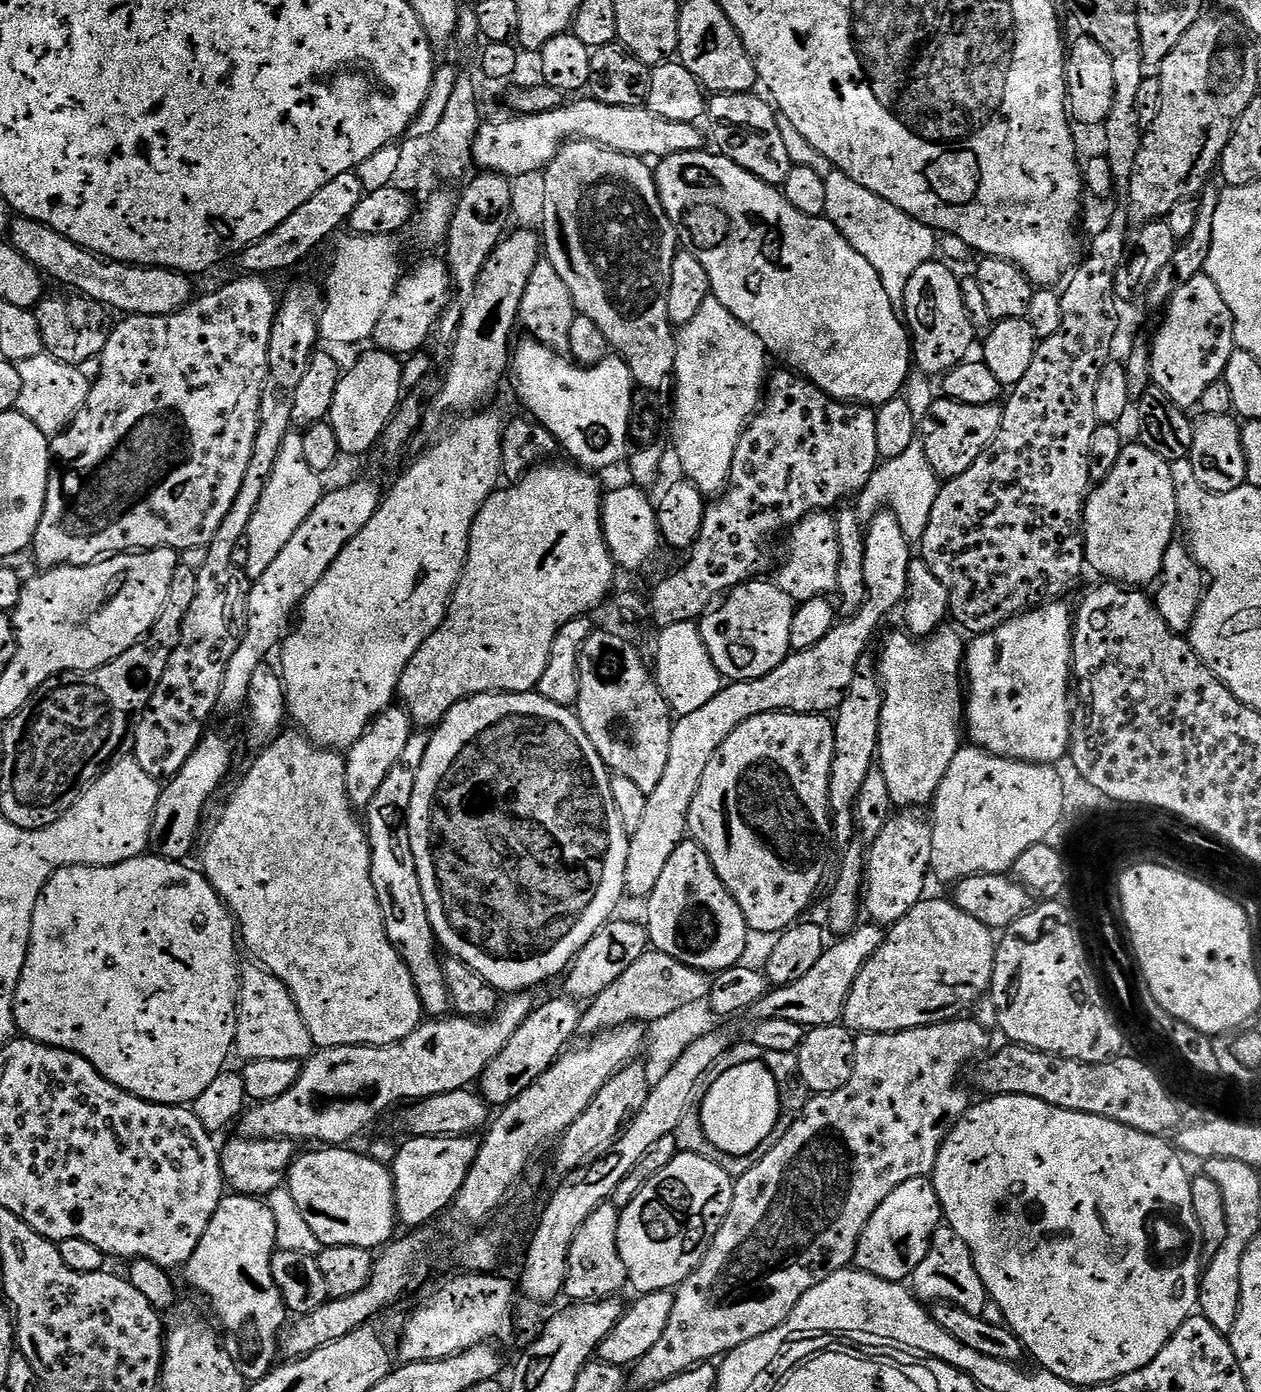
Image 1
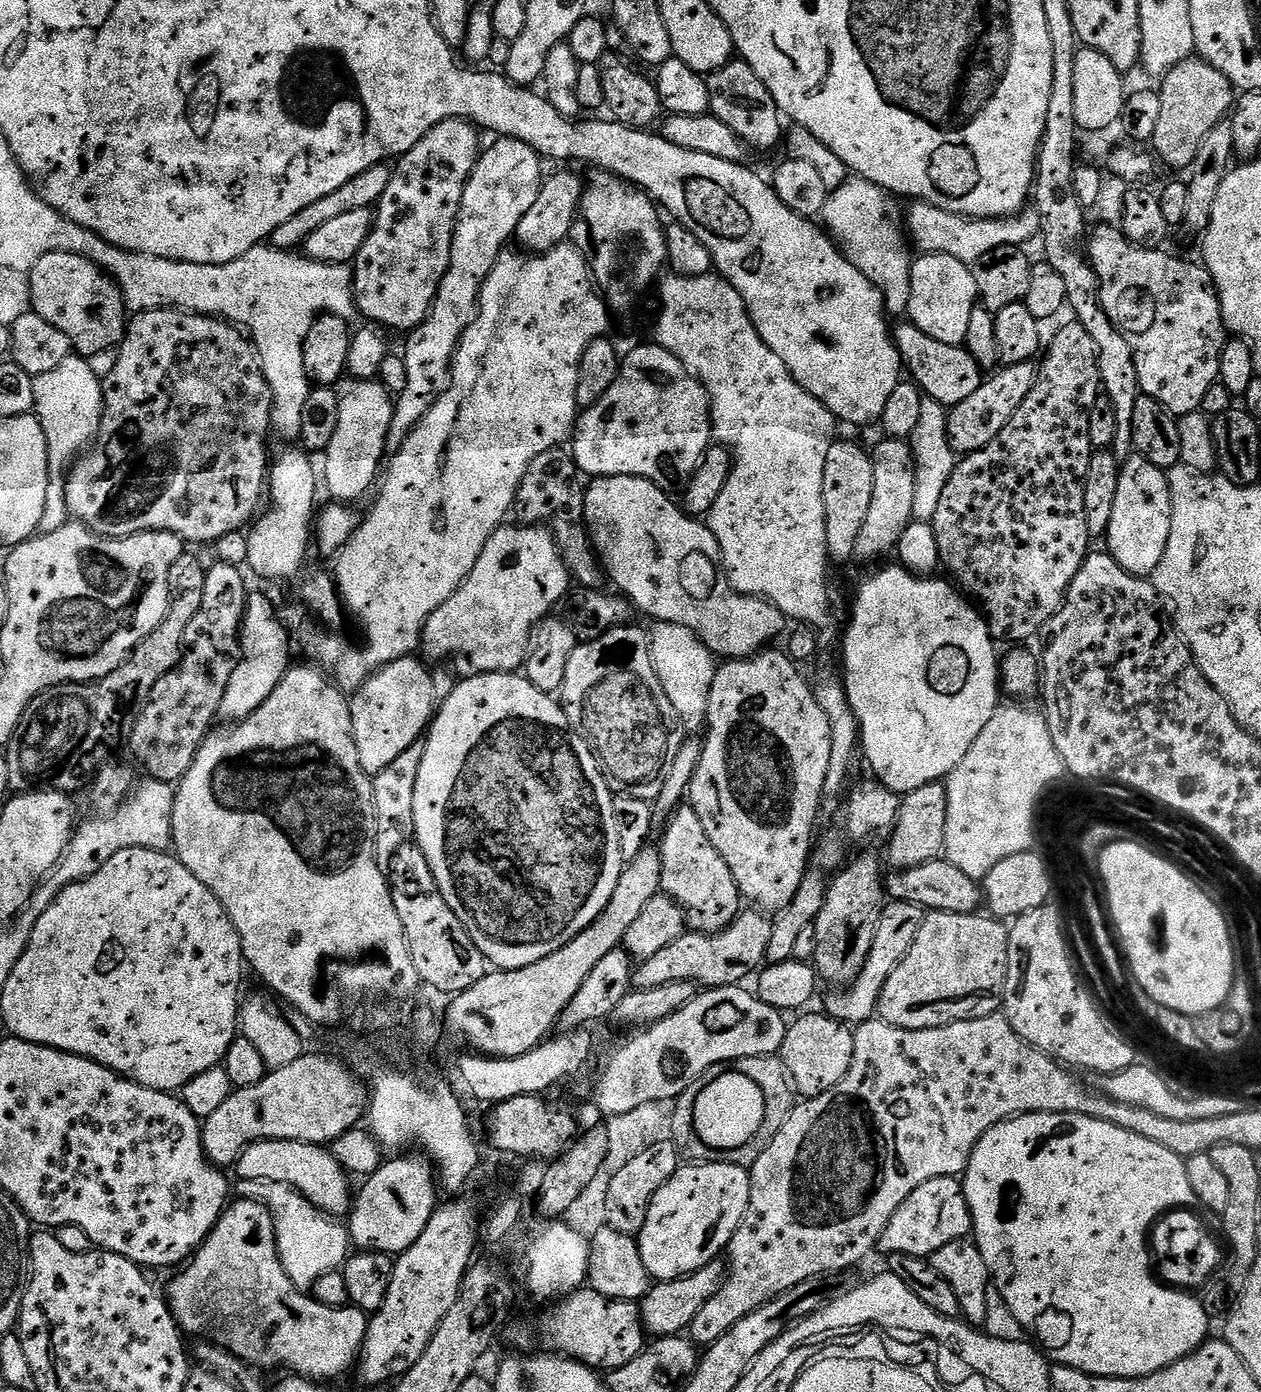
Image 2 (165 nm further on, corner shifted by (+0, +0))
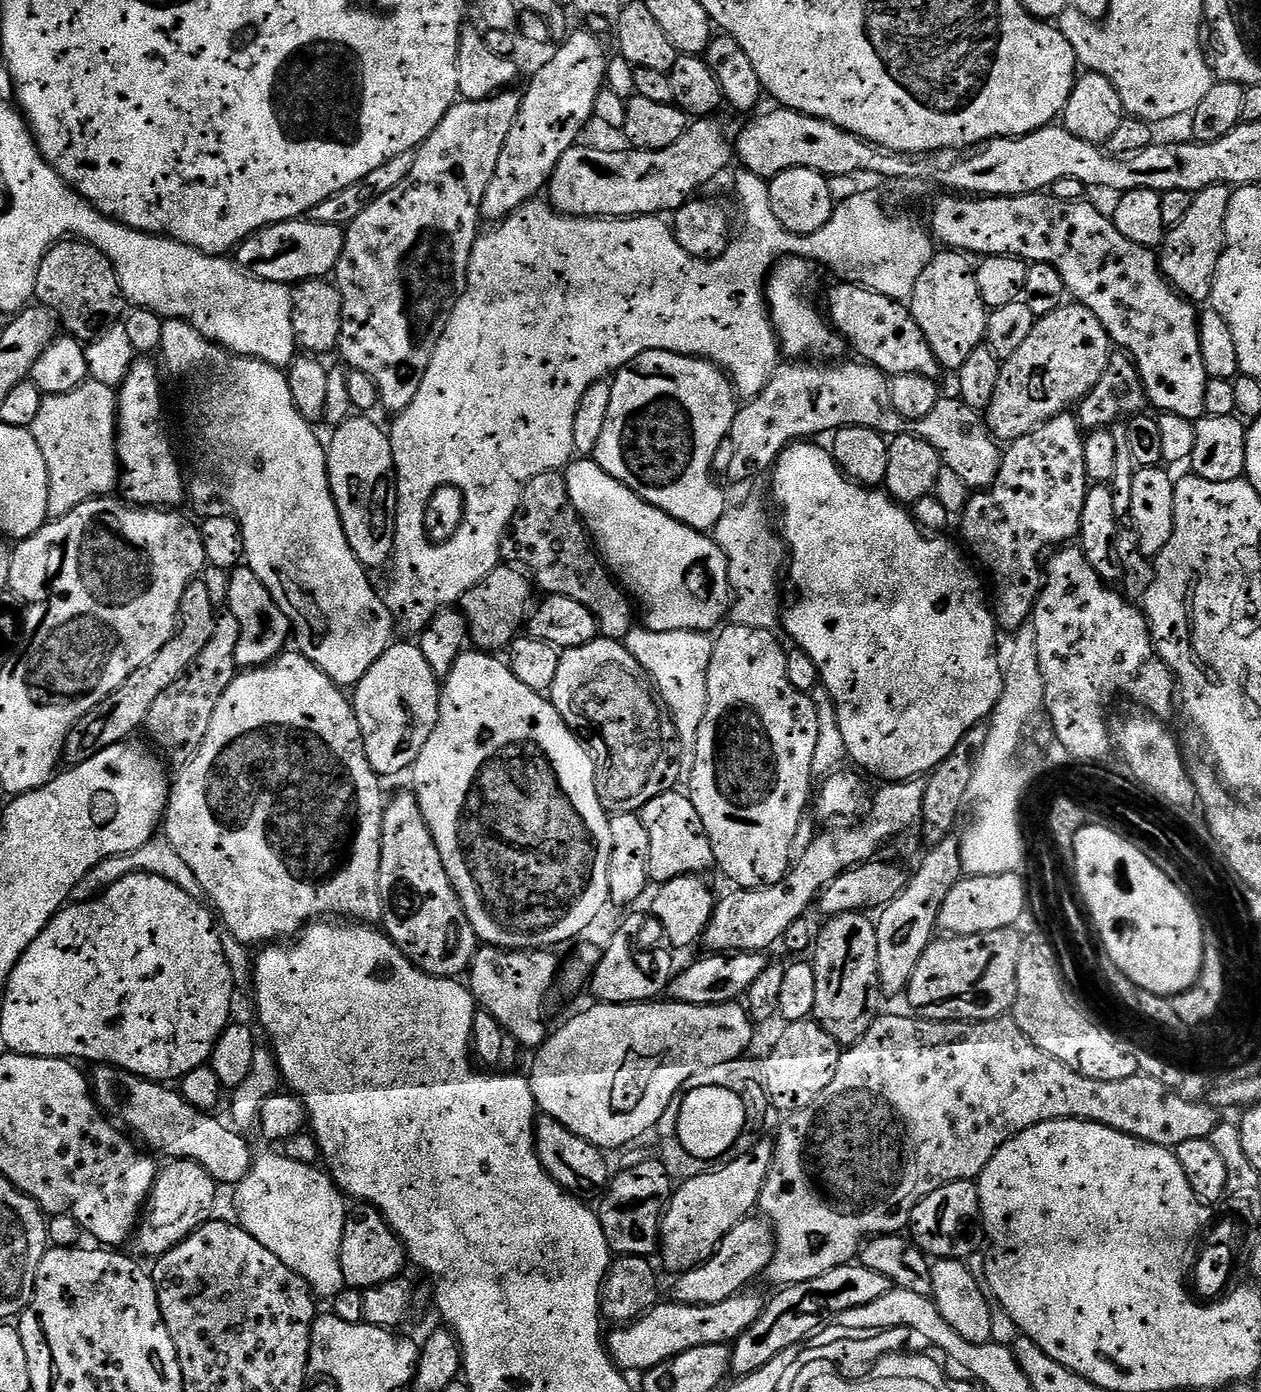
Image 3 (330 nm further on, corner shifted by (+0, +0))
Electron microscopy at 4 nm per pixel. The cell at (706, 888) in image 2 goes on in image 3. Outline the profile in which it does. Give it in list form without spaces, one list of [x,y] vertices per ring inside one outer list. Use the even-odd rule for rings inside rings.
[[[669,790],[658,794],[658,798],[650,798],[638,813],[650,834],[648,878],[657,885],[679,876],[707,873],[707,868],[711,869],[714,864],[710,838],[704,833],[702,818],[698,818],[698,810],[694,810],[692,797],[676,791]]]

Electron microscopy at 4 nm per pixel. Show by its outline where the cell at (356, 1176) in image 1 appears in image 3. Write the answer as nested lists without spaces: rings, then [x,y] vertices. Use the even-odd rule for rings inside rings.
[[[102,1064],[91,1070],[92,1095],[95,1096],[97,1104],[109,1117],[116,1118],[120,1112],[121,1118],[124,1119],[123,1127],[145,1149],[153,1153],[164,1151],[165,1157],[168,1158],[196,1160],[220,1186],[235,1186],[242,1178],[246,1178],[254,1159],[254,1151],[252,1152],[251,1146],[240,1137],[243,1135],[235,1127],[215,1120],[215,1115],[199,1112],[185,1102],[179,1091],[172,1089],[171,1092],[168,1089],[171,1087],[163,1083],[145,1080],[132,1072],[121,1072],[111,1064]]]

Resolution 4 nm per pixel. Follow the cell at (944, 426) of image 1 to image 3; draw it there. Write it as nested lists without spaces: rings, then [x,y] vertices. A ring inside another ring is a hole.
[[[1065,302],[1058,310],[1039,317],[1034,330],[1030,330],[1030,338],[1022,342],[1020,349],[1009,360],[1001,363],[998,386],[994,386],[994,398],[990,398],[986,409],[988,431],[997,441],[1011,442],[1030,434],[1039,424],[1046,423],[1059,412],[1069,411],[1100,381],[1102,370],[1106,370],[1113,351],[1114,345],[1102,322],[1098,322],[1095,314],[1084,304]]]

